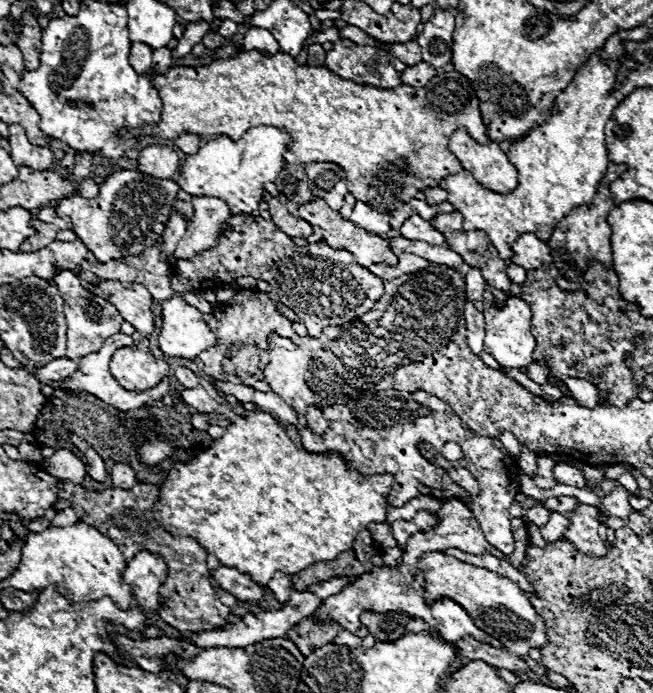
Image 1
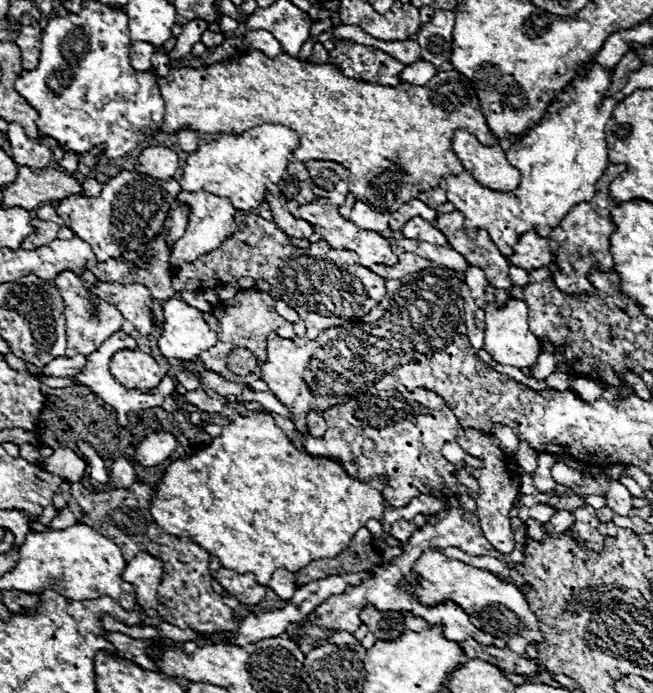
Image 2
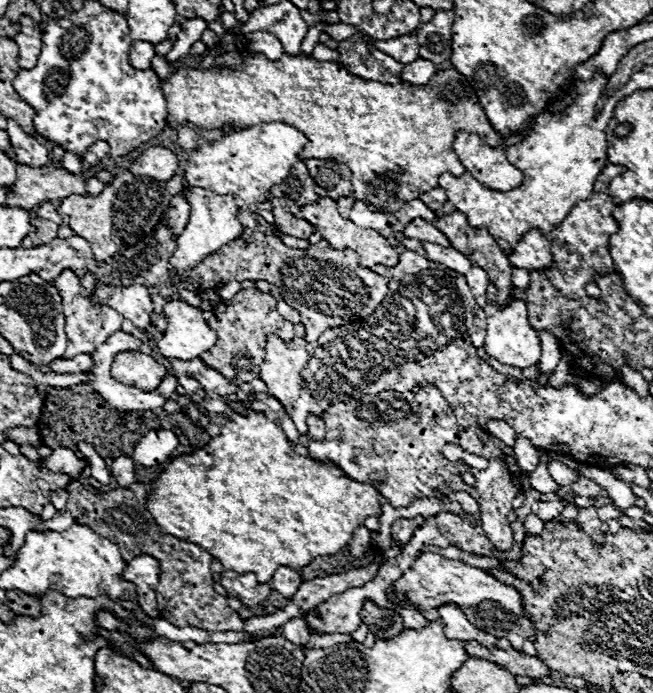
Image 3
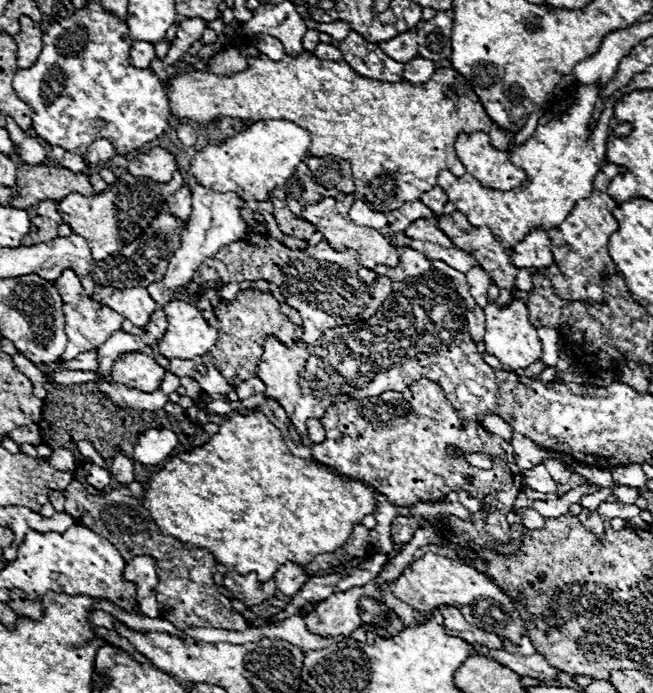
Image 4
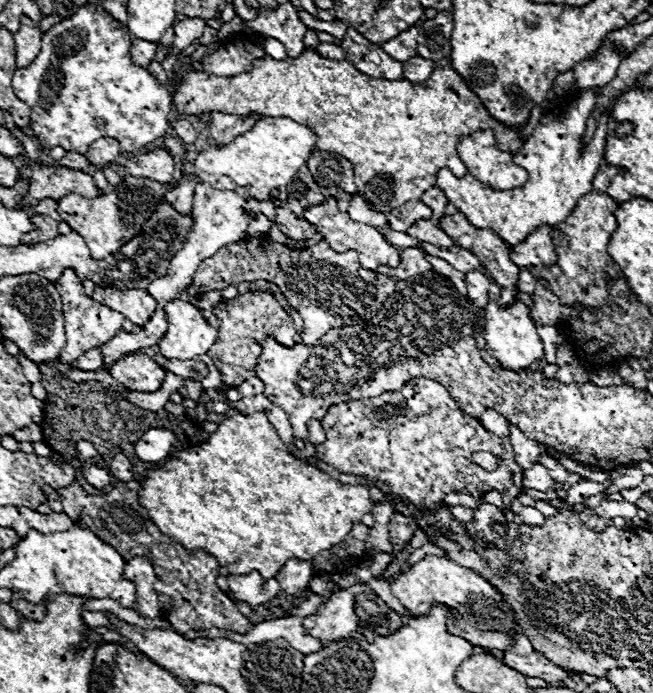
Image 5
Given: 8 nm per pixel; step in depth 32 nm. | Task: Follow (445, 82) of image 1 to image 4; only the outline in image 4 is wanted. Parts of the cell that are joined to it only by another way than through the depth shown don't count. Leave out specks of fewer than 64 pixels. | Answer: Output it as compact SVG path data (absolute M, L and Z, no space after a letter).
M302 52L296 58L284 56L278 62L270 60L268 56L252 58L248 70L232 76L218 76L200 70L184 72L170 78L166 90L170 98L170 110L176 118L190 118L202 124L212 122L214 116L234 116L252 122L268 118L286 118L290 122L296 122L312 136L312 144L308 148L310 156L332 154L350 162L358 198L366 198L370 182L380 180L380 198L374 198L370 202L378 212L392 212L404 202L420 200L420 196L428 192L428 188L436 186L436 176L440 170L450 170L454 176L464 176L466 168L454 150L454 142L462 132L487 133L492 146L503 151L516 146L512 140L514 134L502 130L496 122L490 120L474 90L452 68L438 68L424 84L410 84L406 80L392 84L360 76L358 72L352 72L346 62L320 60L312 52Z

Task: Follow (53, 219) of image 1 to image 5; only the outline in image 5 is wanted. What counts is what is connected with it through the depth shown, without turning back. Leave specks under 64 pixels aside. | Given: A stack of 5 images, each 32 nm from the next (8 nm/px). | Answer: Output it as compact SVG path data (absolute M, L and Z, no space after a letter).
M52 198L40 200L40 202L36 204L36 212L38 212L38 214L44 214L44 216L50 216L50 218L54 218L56 222L60 222L60 214L58 214L58 210L56 210L56 200L52 200Z

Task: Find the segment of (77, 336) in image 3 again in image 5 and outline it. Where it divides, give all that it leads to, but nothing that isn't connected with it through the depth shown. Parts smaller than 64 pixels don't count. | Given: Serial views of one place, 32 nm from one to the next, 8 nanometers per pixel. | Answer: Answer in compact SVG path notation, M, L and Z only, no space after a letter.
M72 268L64 270L64 274L54 282L54 286L62 296L64 328L66 328L66 346L64 346L64 352L60 352L60 356L58 356L58 360L62 364L72 364L84 352L88 352L90 348L96 348L100 344L106 344L118 330L122 330L122 322L126 318L120 312L114 312L114 310L98 304L90 296L86 296L82 280L76 276L76 272Z

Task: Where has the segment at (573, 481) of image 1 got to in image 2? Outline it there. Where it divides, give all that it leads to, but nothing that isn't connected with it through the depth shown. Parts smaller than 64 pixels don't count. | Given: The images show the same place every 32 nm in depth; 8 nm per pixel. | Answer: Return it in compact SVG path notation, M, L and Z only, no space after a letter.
M554 462L552 468L550 468L550 474L552 478L562 484L562 486L576 486L576 484L582 484L582 472L566 466L564 462Z

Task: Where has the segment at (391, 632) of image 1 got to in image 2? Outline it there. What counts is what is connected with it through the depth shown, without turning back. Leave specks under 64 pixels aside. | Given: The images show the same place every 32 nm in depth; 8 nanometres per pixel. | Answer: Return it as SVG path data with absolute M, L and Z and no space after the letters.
M372 604L360 612L360 620L378 640L394 640L404 632L404 616L394 610L376 610Z

